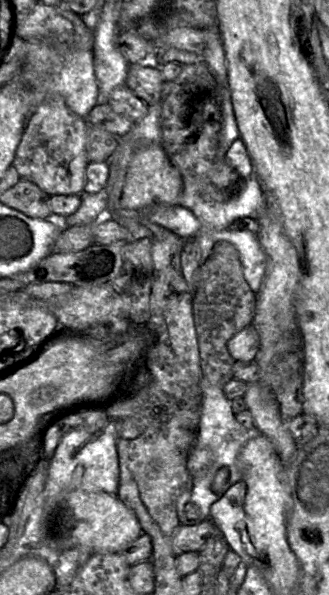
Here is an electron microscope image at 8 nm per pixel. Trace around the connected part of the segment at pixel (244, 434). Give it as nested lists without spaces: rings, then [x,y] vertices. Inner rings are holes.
[[[204,375],[200,387],[202,403],[194,446],[209,449],[212,453],[212,462],[203,473],[192,477],[190,497],[184,504],[182,512],[177,512],[178,519],[182,525],[194,525],[203,520],[210,519],[211,506],[239,480],[237,459],[242,446],[260,433],[256,427],[246,429],[236,421],[231,401],[226,398],[222,387],[212,384]],[[190,501],[199,507],[199,517],[197,520],[188,520],[186,518],[184,509],[185,505]]]

